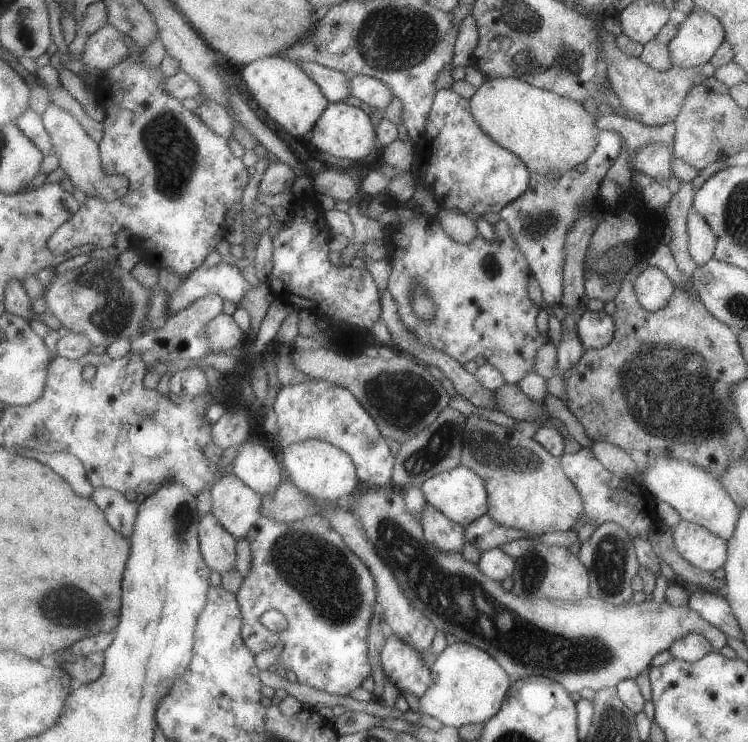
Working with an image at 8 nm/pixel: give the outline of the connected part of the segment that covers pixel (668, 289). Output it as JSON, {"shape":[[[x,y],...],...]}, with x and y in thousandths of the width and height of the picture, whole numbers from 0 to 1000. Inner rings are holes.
{"shape":[[[866,356],[848,384],[853,408],[866,422],[889,415],[902,399],[904,387],[896,375],[884,363]]]}

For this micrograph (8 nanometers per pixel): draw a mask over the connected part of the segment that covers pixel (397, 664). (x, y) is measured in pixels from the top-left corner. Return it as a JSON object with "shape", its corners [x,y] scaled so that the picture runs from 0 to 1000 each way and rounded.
{"shape":[[[521,850],[512,875],[512,898],[535,931],[567,939],[582,922],[574,889],[545,864]]]}

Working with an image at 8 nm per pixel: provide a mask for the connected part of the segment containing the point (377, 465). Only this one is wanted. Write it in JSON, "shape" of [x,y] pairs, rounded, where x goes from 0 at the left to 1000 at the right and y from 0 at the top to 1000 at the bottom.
{"shape":[[[409,504],[412,509],[405,515],[398,515],[398,518],[393,520],[382,520],[377,522],[374,531],[370,534],[370,540],[368,542],[365,550],[372,563],[372,575],[373,575],[373,593],[377,600],[390,600],[402,594],[409,594],[413,592],[429,592],[443,598],[451,600],[456,602],[460,608],[464,608],[469,612],[471,616],[475,617],[475,623],[477,631],[480,632],[480,644],[484,651],[492,655],[503,655],[503,656],[525,656],[527,655],[527,642],[528,642],[528,629],[531,623],[531,616],[527,615],[527,609],[524,609],[524,604],[521,604],[521,593],[513,589],[513,585],[509,582],[508,574],[503,567],[503,563],[497,561],[497,558],[487,549],[487,544],[481,542],[481,539],[465,524],[461,522],[455,522],[449,518],[443,518],[440,513],[417,511],[413,513],[413,505]]]}

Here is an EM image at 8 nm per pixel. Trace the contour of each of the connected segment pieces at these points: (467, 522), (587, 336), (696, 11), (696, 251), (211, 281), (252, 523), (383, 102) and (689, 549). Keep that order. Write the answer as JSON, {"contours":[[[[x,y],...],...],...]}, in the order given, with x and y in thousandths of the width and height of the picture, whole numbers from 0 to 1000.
{"contours":[[[[616,627],[575,644],[564,656],[574,679],[590,686],[603,701],[626,712],[654,693],[654,664],[650,650],[634,633]]],[[[787,418],[773,429],[774,456],[781,470],[802,470],[820,458],[824,439],[821,426],[807,418],[790,420]]],[[[929,9],[905,35],[905,46],[892,65],[898,88],[920,93],[947,85],[968,57],[965,30],[944,13]]],[[[926,278],[918,292],[918,313],[925,349],[933,357],[944,356],[955,346],[959,322],[947,299]]],[[[298,352],[283,361],[269,360],[245,379],[238,394],[230,396],[229,420],[242,420],[250,412],[254,414],[259,407],[283,396],[321,410],[329,394],[341,388],[332,381],[324,365],[321,356],[309,357]]],[[[313,637],[303,640],[283,659],[285,693],[318,726],[329,725],[352,698],[352,667],[328,652]]],[[[473,101],[469,105],[469,127],[487,139],[512,151],[529,131],[524,121],[511,109],[491,101]]],[[[912,699],[900,713],[900,728],[912,752],[939,770],[953,772],[972,757],[972,729],[933,706]]]]}

